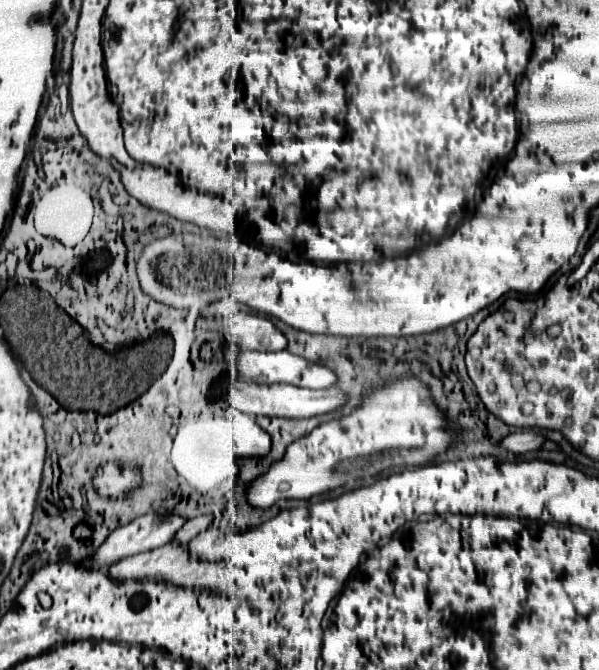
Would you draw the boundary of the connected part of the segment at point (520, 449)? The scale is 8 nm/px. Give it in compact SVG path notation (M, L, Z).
M533 430L513 431L502 441L502 447L506 447L512 453L534 453L540 451L546 437L538 435Z

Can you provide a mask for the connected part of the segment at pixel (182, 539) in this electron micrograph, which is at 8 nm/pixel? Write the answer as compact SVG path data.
M205 515L196 518L190 519L186 525L184 525L184 529L174 537L178 543L186 543L186 541L192 541L198 533L202 533L202 531L206 531L209 529L214 521L213 515Z

